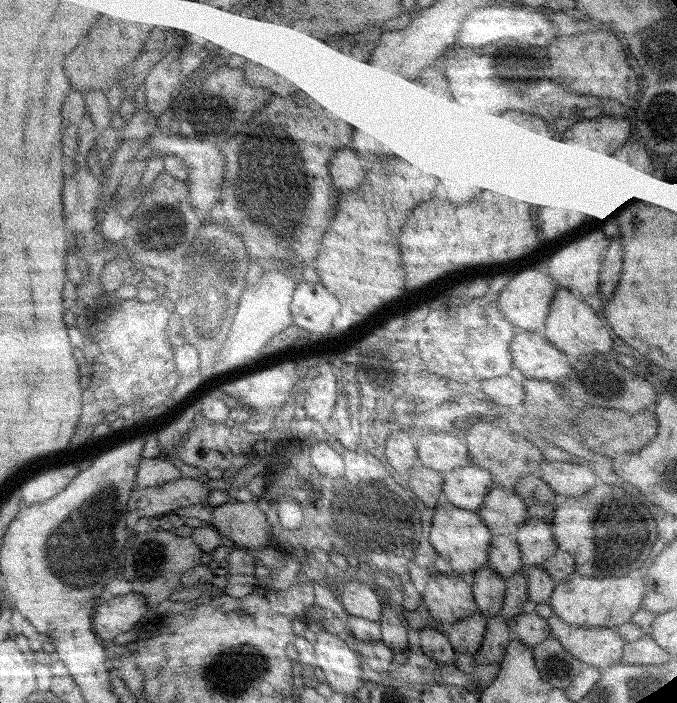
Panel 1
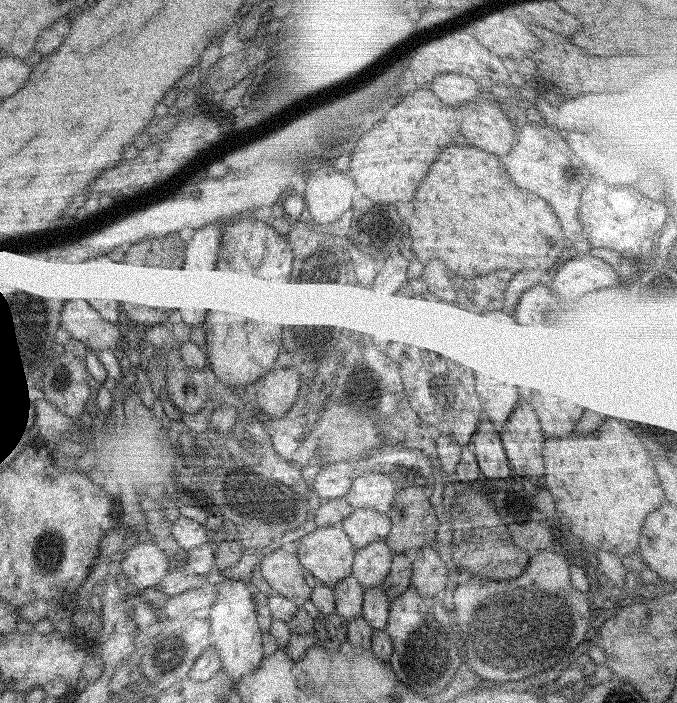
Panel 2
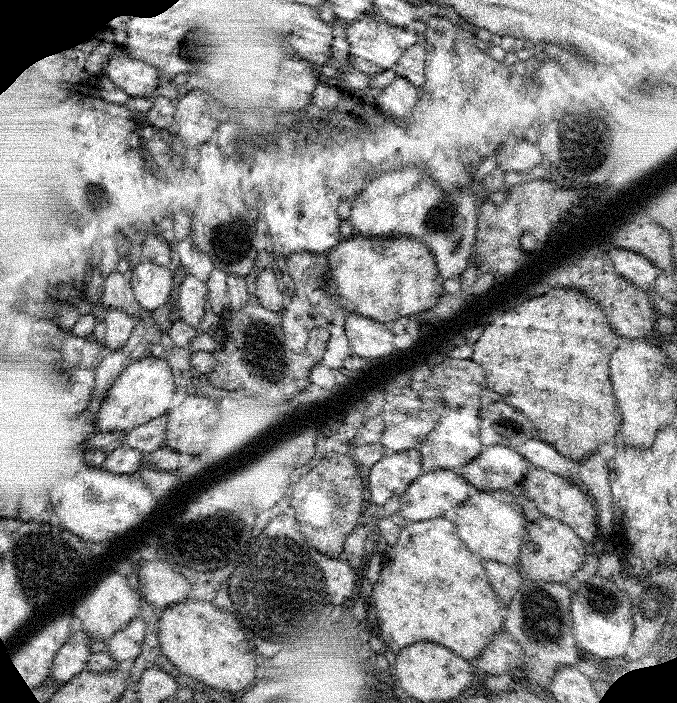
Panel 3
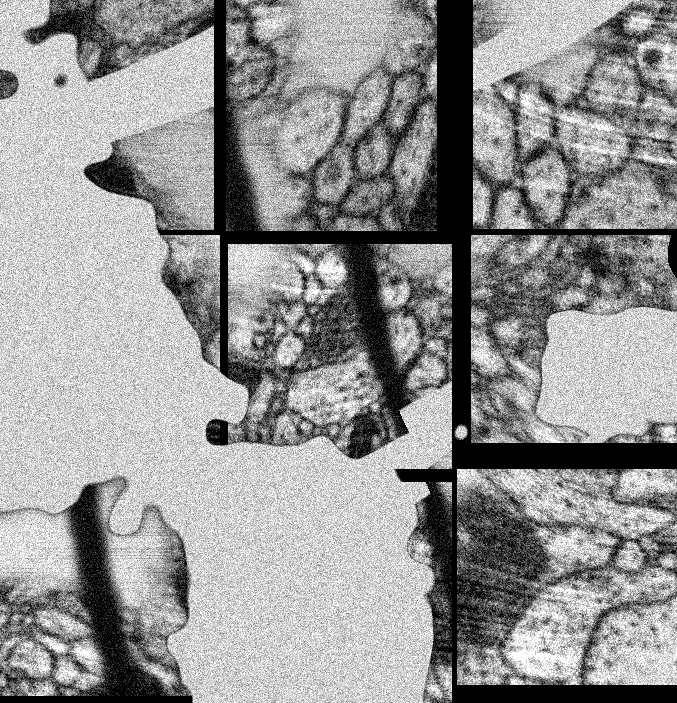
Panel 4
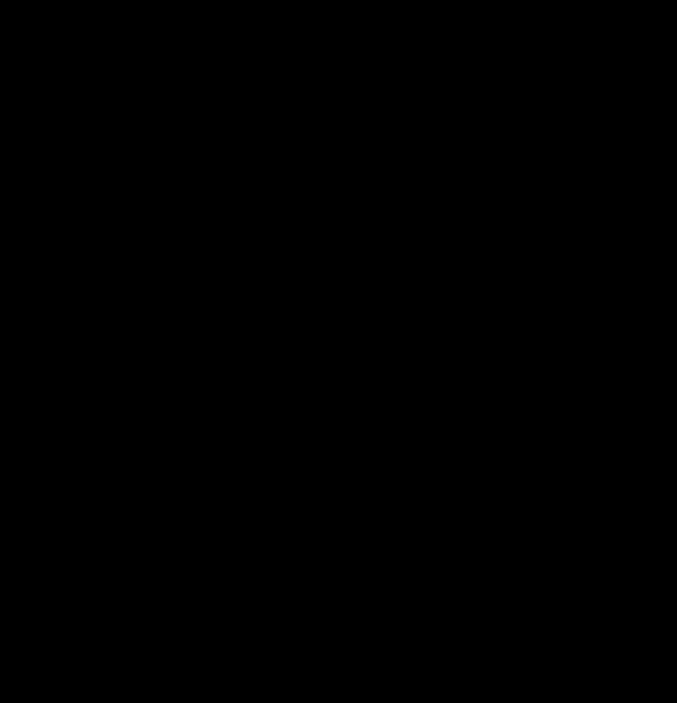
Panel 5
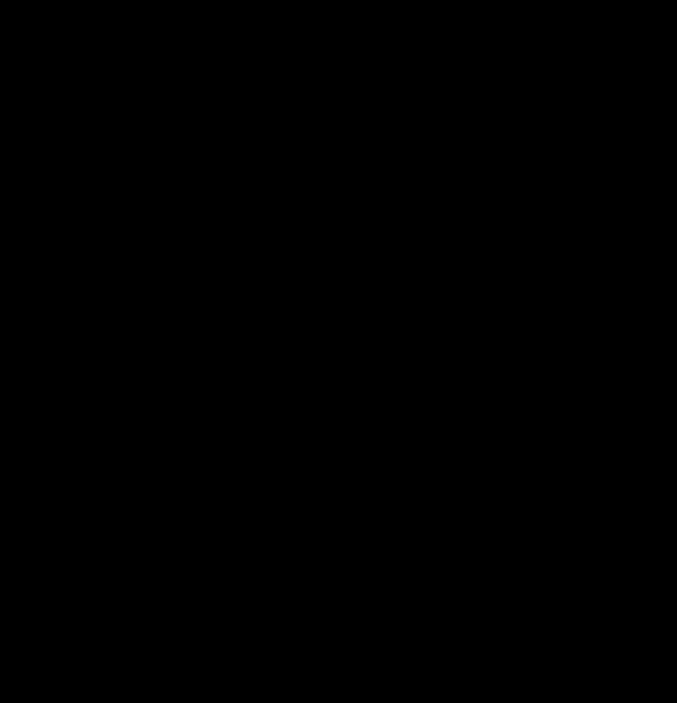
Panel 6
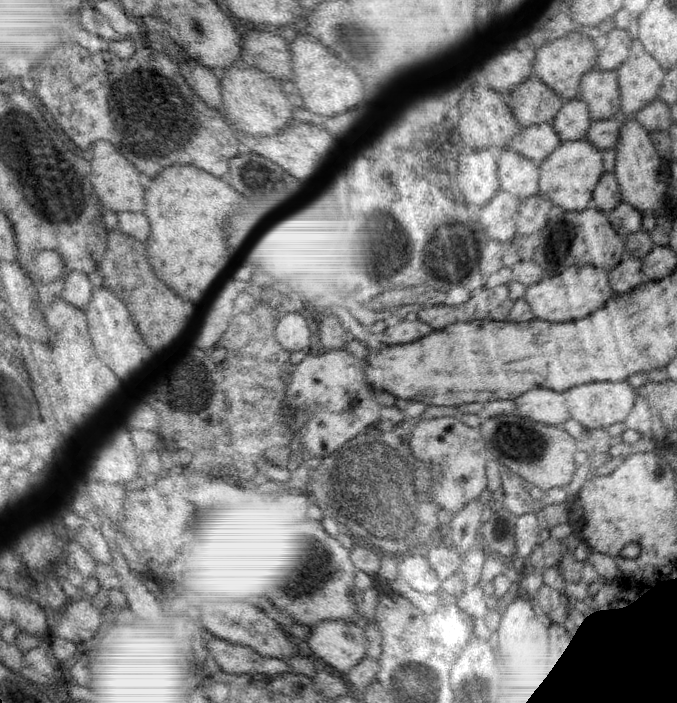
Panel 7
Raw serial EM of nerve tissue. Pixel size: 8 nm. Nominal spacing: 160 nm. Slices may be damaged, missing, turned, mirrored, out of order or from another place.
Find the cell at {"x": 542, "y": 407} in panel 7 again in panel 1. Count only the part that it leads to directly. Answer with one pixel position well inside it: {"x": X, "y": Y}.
{"x": 363, "y": 599}

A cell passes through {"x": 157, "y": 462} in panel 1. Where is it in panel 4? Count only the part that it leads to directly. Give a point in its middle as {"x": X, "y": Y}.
{"x": 289, "y": 351}

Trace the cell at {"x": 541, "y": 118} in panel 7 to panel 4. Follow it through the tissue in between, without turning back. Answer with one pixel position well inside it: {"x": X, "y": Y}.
{"x": 407, "y": 90}

